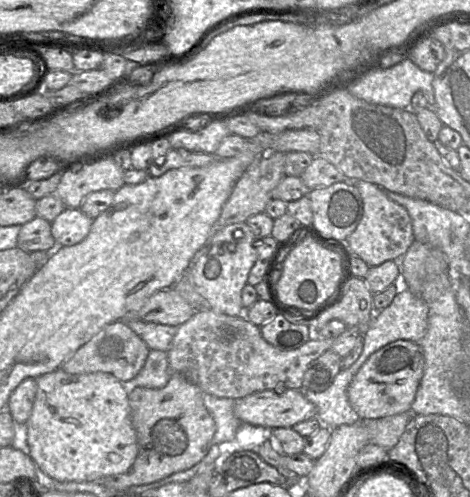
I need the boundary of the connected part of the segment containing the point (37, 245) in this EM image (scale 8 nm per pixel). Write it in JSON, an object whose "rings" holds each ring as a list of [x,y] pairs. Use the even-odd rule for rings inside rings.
{"rings":[[[34,217],[21,226],[17,247],[26,252],[46,251],[53,252],[57,243],[51,233],[51,222]]]}

